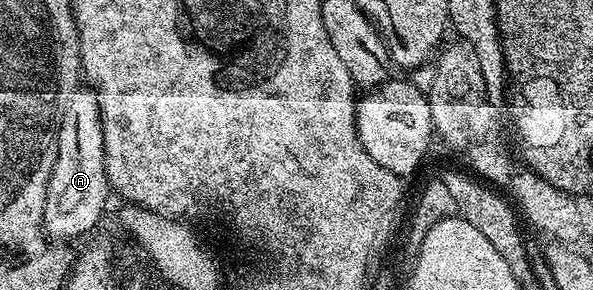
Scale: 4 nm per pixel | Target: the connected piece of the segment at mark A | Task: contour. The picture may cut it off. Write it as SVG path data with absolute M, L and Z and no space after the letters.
M76 88L63 108L63 119L59 123L57 163L47 184L43 228L55 239L67 239L63 237L89 232L107 209L109 186L99 100L90 88L83 88Z

